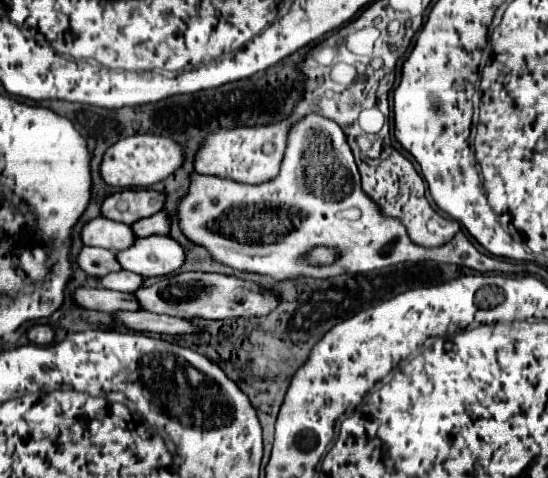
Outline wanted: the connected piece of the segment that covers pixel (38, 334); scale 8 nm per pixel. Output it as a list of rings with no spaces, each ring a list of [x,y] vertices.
[[[31,325],[27,331],[25,331],[27,339],[37,343],[37,345],[47,345],[53,341],[53,331],[49,325]]]

